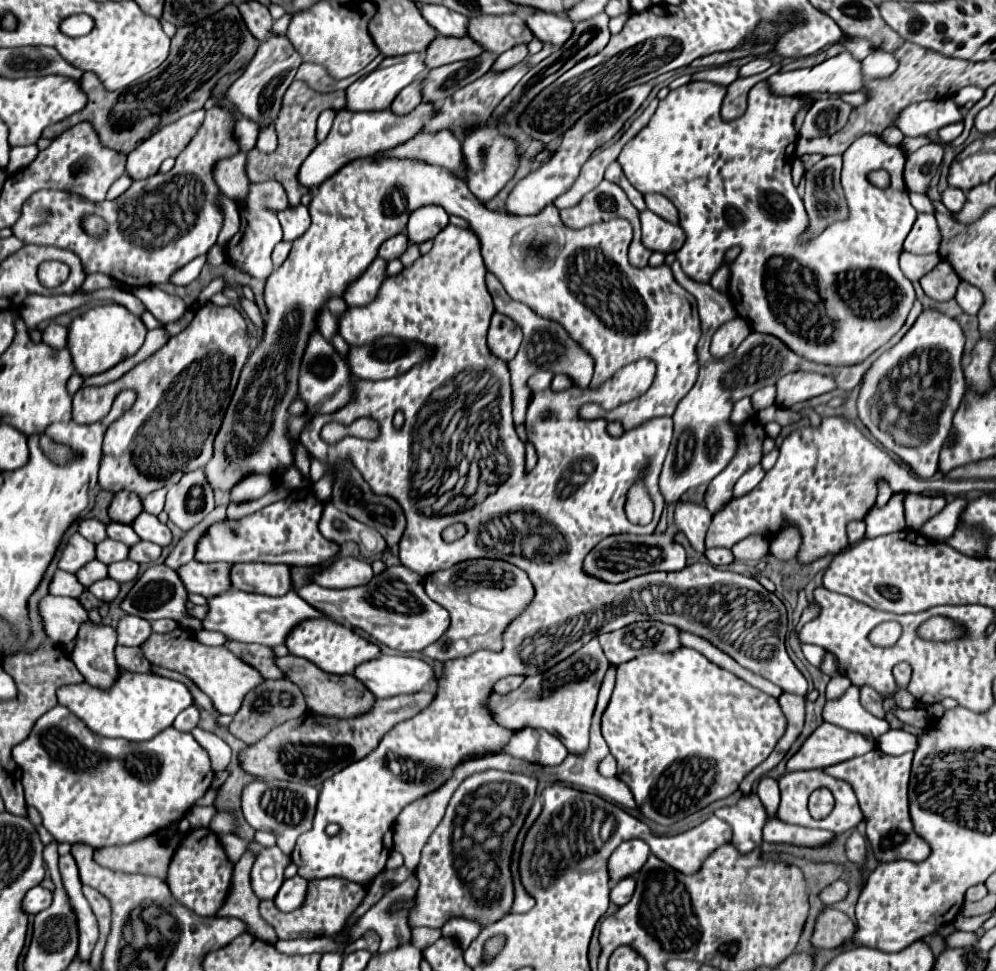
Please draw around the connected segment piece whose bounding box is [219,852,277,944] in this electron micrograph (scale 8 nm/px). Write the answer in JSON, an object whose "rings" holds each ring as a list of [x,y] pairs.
{"rings":[[[245,852],[241,860],[235,864],[235,876],[231,882],[231,896],[227,896],[227,904],[223,904],[221,916],[235,916],[241,918],[245,924],[249,924],[251,934],[255,934],[259,940],[265,942],[277,942],[275,932],[263,924],[263,918],[259,916],[259,898],[255,896],[251,888],[251,868],[255,862],[255,854]]]}

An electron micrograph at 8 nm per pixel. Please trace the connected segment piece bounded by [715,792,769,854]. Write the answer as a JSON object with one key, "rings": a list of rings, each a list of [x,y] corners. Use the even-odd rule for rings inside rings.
{"rings":[[[755,792],[743,796],[735,806],[715,810],[715,816],[733,828],[731,844],[741,854],[749,854],[763,844],[763,826],[769,814]]]}

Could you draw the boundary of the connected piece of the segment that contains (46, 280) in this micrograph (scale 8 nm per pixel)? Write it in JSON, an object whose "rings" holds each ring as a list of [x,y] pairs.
{"rings":[[[43,262],[39,266],[39,282],[47,288],[55,288],[67,280],[67,266],[63,262]]]}

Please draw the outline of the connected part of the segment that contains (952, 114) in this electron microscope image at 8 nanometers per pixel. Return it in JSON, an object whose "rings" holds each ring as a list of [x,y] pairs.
{"rings":[[[943,98],[911,104],[895,126],[905,136],[927,136],[937,134],[937,130],[955,122],[963,122],[963,112],[951,98]]]}

